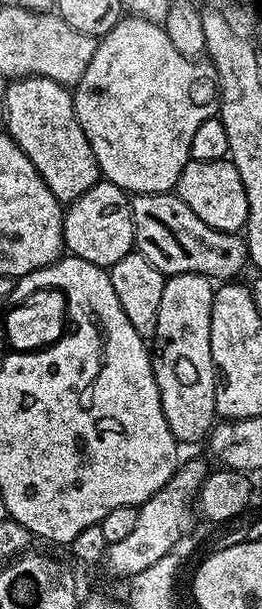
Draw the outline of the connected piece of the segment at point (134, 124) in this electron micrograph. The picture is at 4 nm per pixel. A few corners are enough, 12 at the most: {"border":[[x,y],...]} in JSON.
{"border":[[124,16],[74,87],[99,173],[174,191],[217,71]]}

